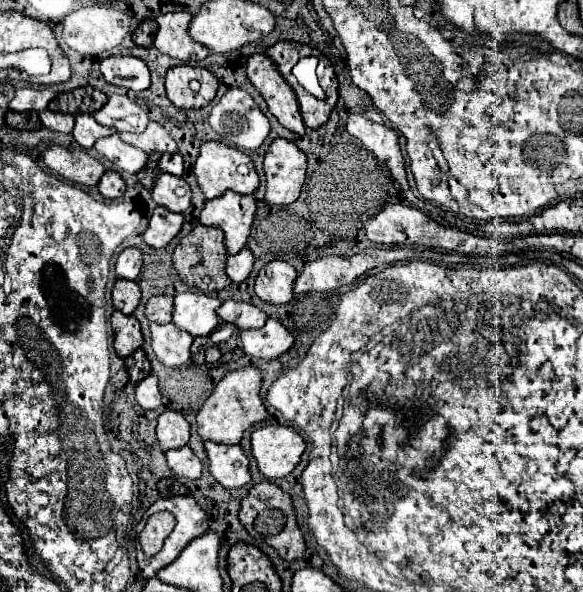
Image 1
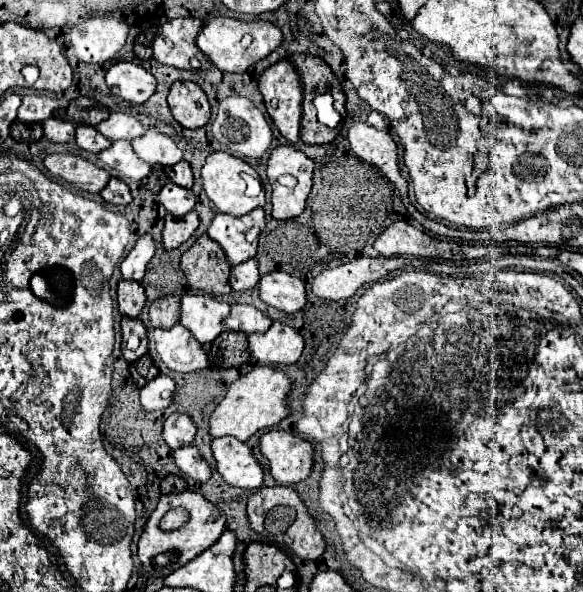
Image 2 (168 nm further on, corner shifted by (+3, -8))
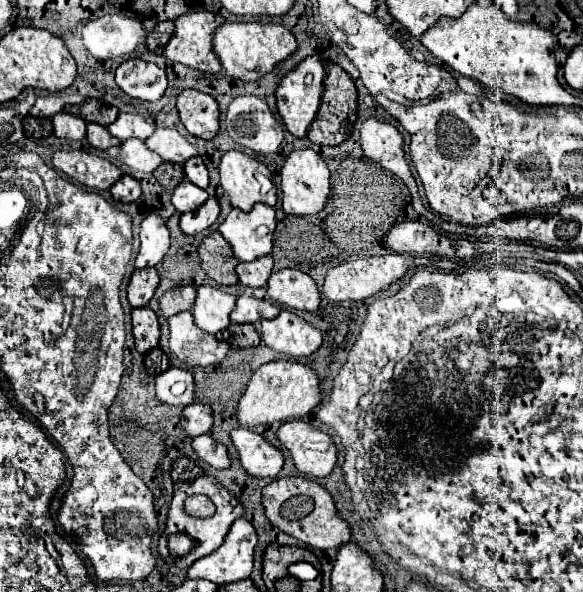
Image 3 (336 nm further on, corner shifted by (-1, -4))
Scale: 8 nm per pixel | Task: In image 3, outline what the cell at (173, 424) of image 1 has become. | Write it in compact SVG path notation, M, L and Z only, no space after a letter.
M189 404L189 406L185 406L179 424L181 424L183 432L191 438L207 434L211 430L211 424L213 424L211 406L207 406L207 404Z

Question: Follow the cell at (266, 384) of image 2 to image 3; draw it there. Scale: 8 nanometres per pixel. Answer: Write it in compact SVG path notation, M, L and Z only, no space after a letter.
M277 360L263 364L253 372L243 396L237 402L235 418L239 426L255 430L257 426L301 418L307 412L311 412L319 402L321 402L321 390L313 370L295 360Z

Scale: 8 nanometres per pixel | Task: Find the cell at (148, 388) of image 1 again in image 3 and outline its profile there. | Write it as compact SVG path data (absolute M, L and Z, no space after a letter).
M169 368L155 378L157 400L161 400L163 404L189 406L193 402L193 388L193 376L183 368Z

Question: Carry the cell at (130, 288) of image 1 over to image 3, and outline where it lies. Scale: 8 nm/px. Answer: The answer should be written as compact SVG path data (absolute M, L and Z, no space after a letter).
M143 268L143 270L135 270L131 274L129 286L127 286L127 300L133 308L141 308L147 306L149 300L155 294L155 288L159 284L159 276L155 268Z

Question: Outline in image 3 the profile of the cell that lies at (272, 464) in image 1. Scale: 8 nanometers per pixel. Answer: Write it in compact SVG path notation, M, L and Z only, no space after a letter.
M303 420L285 422L277 430L277 440L279 448L291 456L295 470L303 476L323 478L337 462L337 448L331 438Z

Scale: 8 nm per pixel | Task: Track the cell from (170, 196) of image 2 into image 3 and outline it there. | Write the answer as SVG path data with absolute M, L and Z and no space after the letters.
M183 180L171 194L171 202L175 206L177 212L193 212L197 210L201 204L205 204L205 200L209 198L209 194L203 188L197 188L195 184L191 184L189 180Z

